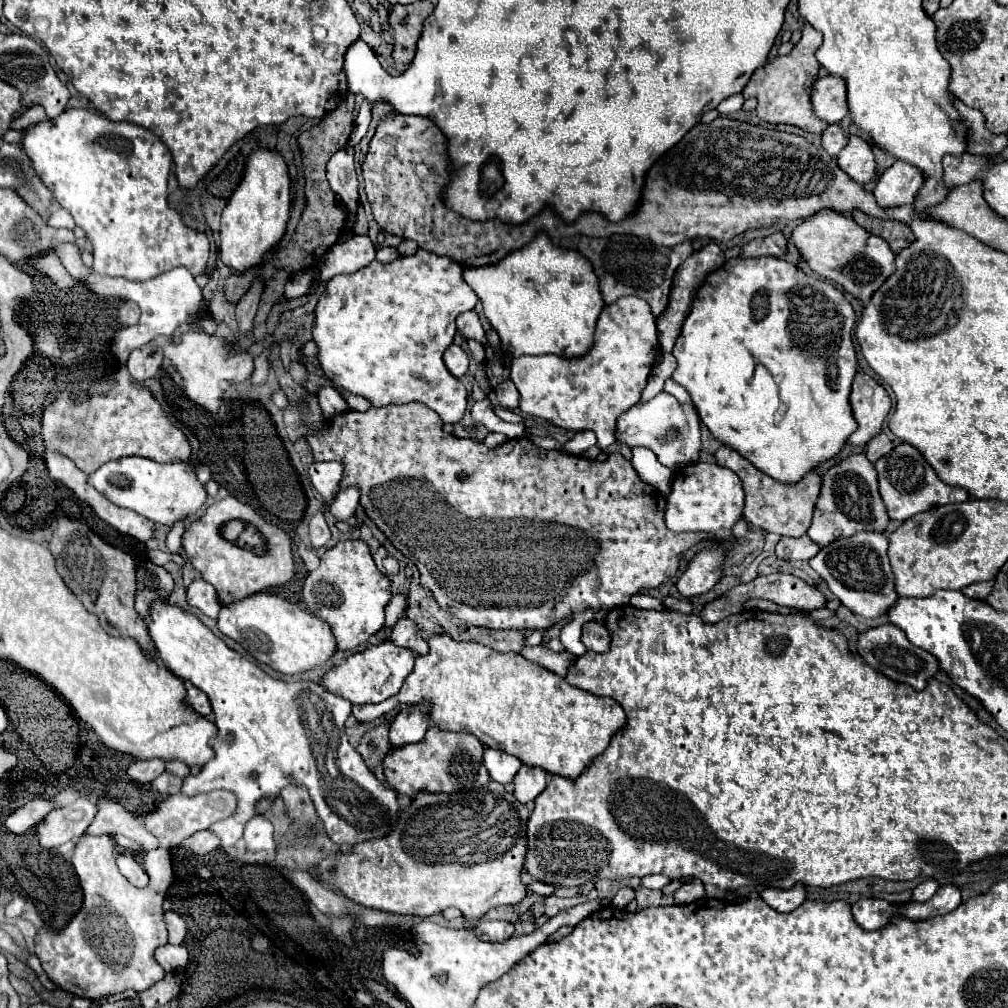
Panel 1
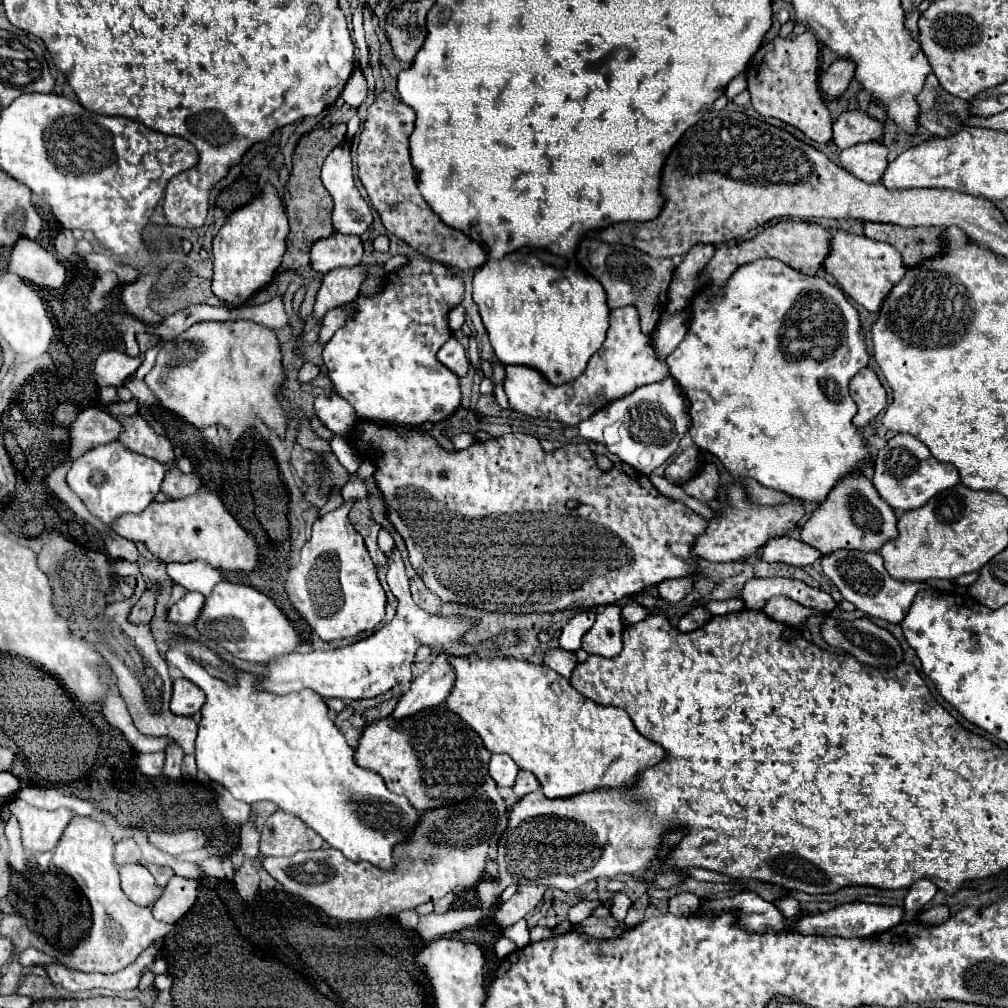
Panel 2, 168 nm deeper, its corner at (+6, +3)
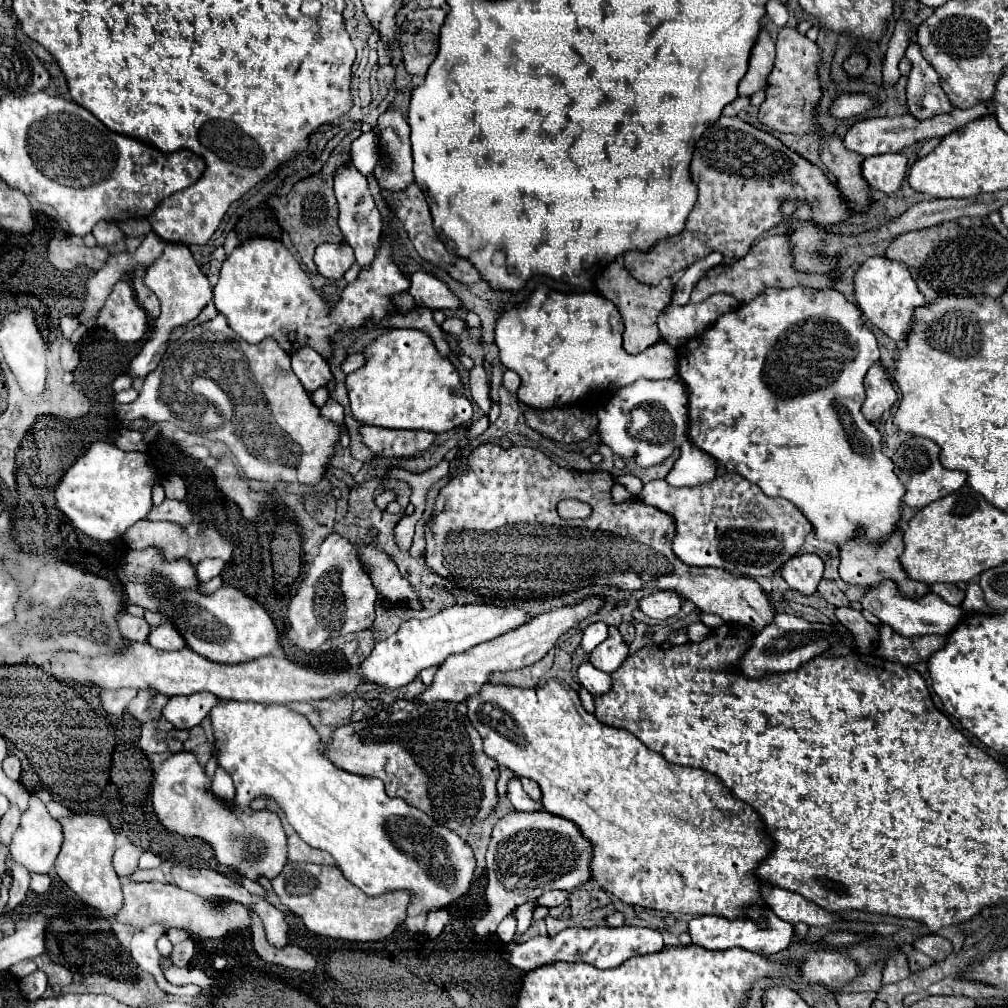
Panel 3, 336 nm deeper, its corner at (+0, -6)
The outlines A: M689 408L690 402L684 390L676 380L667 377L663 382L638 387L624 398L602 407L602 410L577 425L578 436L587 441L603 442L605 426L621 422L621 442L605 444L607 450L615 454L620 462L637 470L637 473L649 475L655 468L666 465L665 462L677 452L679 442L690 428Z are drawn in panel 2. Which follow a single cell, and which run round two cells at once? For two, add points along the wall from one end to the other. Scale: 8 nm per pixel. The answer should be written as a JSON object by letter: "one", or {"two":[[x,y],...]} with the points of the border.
{"A":"one"}

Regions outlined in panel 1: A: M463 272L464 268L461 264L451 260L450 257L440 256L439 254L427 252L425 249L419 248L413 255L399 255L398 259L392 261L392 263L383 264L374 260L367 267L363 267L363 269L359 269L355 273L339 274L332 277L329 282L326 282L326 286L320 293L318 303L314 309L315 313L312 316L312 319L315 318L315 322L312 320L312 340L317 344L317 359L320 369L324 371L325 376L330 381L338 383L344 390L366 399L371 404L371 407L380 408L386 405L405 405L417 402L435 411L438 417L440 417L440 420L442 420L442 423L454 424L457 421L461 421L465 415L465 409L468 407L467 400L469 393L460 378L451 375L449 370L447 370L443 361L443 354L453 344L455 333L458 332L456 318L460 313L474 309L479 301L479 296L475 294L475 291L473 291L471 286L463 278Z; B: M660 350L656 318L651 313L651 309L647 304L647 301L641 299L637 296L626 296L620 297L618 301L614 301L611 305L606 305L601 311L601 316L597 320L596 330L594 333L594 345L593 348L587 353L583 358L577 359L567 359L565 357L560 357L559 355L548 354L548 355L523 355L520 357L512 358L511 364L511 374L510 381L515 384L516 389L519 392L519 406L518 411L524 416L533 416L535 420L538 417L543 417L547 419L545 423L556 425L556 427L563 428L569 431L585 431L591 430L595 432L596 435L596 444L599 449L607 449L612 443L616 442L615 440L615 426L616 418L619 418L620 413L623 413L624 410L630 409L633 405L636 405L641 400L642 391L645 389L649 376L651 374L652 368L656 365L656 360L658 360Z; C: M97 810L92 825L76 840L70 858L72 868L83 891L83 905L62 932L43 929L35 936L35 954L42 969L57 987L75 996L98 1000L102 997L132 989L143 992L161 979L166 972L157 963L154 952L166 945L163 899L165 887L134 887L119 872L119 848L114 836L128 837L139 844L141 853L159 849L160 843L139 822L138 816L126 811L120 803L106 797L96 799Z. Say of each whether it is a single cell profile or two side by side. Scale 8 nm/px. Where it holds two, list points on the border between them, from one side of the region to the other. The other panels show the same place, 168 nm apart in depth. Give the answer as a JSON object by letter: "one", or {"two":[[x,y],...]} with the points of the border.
{"A":"one","B":"one","C":{"two":[[86,833],[96,835],[104,833],[113,836]]}}

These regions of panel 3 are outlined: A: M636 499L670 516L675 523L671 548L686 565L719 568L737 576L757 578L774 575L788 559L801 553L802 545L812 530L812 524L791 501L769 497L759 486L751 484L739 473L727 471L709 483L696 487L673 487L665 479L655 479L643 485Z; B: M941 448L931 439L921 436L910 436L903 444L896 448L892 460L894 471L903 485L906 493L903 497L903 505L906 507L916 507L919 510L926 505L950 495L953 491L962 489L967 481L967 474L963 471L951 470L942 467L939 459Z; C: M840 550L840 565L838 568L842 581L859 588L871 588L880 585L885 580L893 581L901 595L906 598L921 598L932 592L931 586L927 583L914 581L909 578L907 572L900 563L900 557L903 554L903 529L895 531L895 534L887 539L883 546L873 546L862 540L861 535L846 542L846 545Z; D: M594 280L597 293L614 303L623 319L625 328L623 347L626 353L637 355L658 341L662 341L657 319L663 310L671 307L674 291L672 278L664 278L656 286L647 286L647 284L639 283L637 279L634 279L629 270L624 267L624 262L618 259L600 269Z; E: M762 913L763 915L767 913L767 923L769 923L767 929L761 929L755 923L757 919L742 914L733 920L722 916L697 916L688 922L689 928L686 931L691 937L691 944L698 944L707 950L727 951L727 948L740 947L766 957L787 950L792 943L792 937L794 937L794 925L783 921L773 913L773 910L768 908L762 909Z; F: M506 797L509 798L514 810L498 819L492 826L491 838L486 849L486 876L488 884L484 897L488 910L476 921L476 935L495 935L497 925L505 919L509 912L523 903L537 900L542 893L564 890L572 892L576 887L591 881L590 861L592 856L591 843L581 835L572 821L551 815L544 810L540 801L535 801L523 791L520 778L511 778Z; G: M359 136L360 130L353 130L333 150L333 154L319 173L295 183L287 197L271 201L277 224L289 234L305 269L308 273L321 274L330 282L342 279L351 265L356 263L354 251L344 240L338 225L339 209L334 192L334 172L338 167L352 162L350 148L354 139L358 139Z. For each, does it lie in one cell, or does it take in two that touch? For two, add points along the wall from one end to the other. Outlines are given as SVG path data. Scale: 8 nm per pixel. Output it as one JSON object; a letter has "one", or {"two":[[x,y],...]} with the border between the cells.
{"A":"one","B":"one","C":"one","D":"one","E":"one","F":{"two":[[514,810],[518,809],[529,812],[543,810]]},"G":{"two":[[344,241],[337,243],[323,242],[314,249],[313,262],[318,272]]}}

